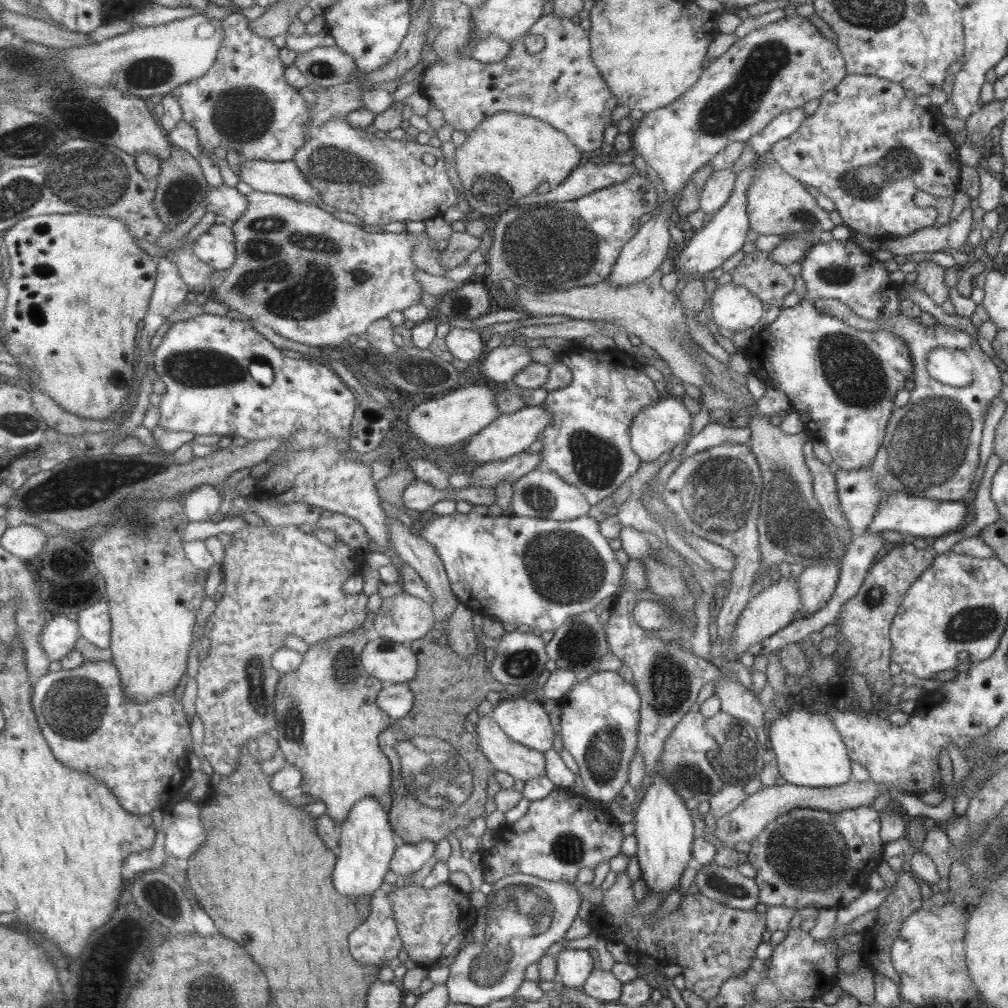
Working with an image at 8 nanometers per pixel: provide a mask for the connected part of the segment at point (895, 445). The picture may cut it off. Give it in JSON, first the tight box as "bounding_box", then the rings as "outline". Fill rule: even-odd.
{"bounding_box":[814,298,1001,536],"outline":[[[819,298],[815,300],[814,307],[820,310],[824,317],[828,317],[836,322],[843,322],[851,328],[857,330],[875,332],[876,330],[888,330],[896,334],[908,346],[911,360],[913,363],[913,389],[910,391],[908,404],[893,410],[891,417],[887,421],[882,443],[877,449],[872,464],[867,468],[859,470],[837,469],[834,473],[836,484],[836,497],[846,518],[850,534],[857,536],[867,529],[867,525],[872,521],[879,499],[887,493],[909,493],[915,497],[925,497],[938,501],[965,501],[968,496],[969,486],[975,474],[977,464],[979,464],[979,440],[982,437],[985,414],[990,406],[991,400],[999,394],[1001,390],[1001,378],[999,370],[991,359],[981,351],[977,341],[964,331],[957,330],[955,327],[935,323],[934,326],[925,326],[916,318],[908,315],[908,312],[901,312],[888,319],[867,320],[851,312],[845,304],[837,299]],[[934,348],[953,348],[961,350],[965,356],[972,361],[972,381],[969,385],[962,387],[952,387],[941,384],[938,380],[931,378],[926,369],[926,354]]]}

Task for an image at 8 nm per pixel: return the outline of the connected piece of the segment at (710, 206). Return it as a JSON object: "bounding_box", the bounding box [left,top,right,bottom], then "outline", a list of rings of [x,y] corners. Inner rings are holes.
{"bounding_box":[698,168,735,214],"outline":[[[732,168],[714,171],[702,187],[698,202],[700,210],[704,214],[717,213],[729,199],[735,180]]]}

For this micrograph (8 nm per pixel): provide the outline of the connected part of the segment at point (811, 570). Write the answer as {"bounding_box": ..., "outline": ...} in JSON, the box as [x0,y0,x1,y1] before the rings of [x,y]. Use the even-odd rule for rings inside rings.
{"bounding_box":[798,560,840,618],"outline":[[[840,560],[837,563],[833,561],[819,561],[816,565],[808,566],[802,569],[798,574],[798,591],[801,599],[801,615],[805,618],[815,614],[819,607],[825,606],[825,602],[833,594],[838,576],[840,573]]]}

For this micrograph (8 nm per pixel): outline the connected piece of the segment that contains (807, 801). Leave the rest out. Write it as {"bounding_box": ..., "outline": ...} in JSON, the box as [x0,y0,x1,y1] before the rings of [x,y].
{"bounding_box":[713,778,892,848],"outline":[[[853,778],[837,786],[827,788],[797,786],[791,783],[761,787],[755,793],[747,795],[729,814],[716,819],[713,835],[723,842],[725,847],[732,848],[739,841],[751,842],[771,819],[789,812],[792,808],[809,807],[839,812],[861,805],[869,806],[871,800],[877,795],[887,795],[886,787],[892,788],[892,786],[872,783],[871,781],[856,781]]]}

